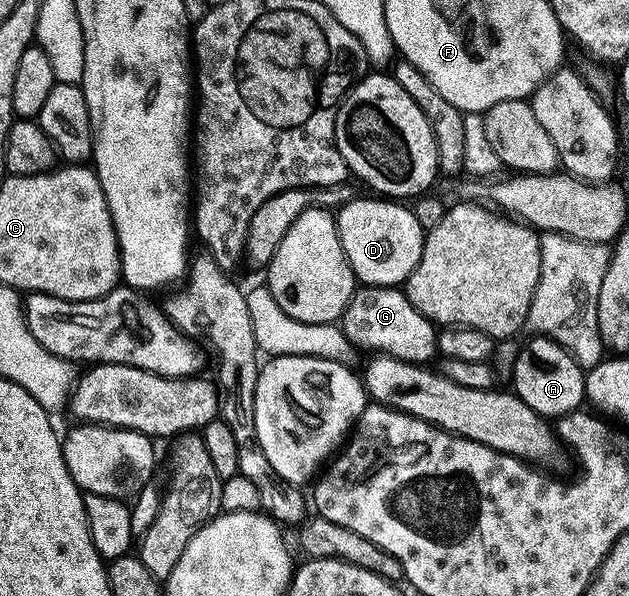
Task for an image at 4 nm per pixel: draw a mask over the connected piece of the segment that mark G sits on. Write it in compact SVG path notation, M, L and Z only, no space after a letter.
M365 287L356 292L352 302L348 306L345 316L341 320L341 328L350 342L361 348L367 349L369 353L380 353L389 355L393 359L403 360L405 363L427 365L438 358L438 328L436 324L423 317L421 313L410 303L406 292L398 288Z

